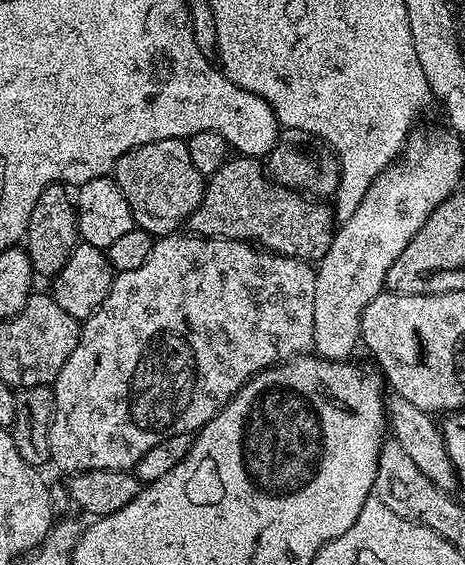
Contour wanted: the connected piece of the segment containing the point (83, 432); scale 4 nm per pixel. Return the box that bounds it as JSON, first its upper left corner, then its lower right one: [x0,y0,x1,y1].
[51,234,317,474]

